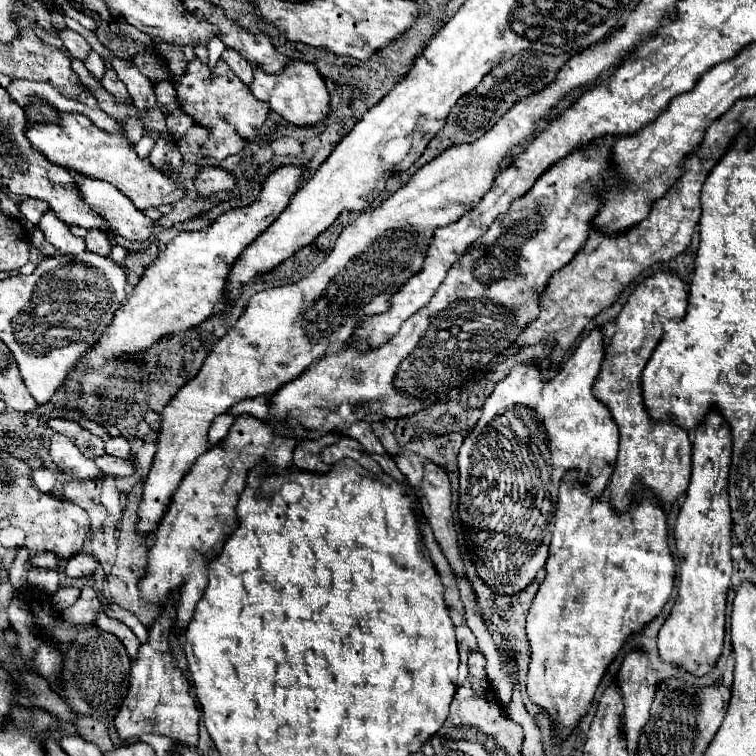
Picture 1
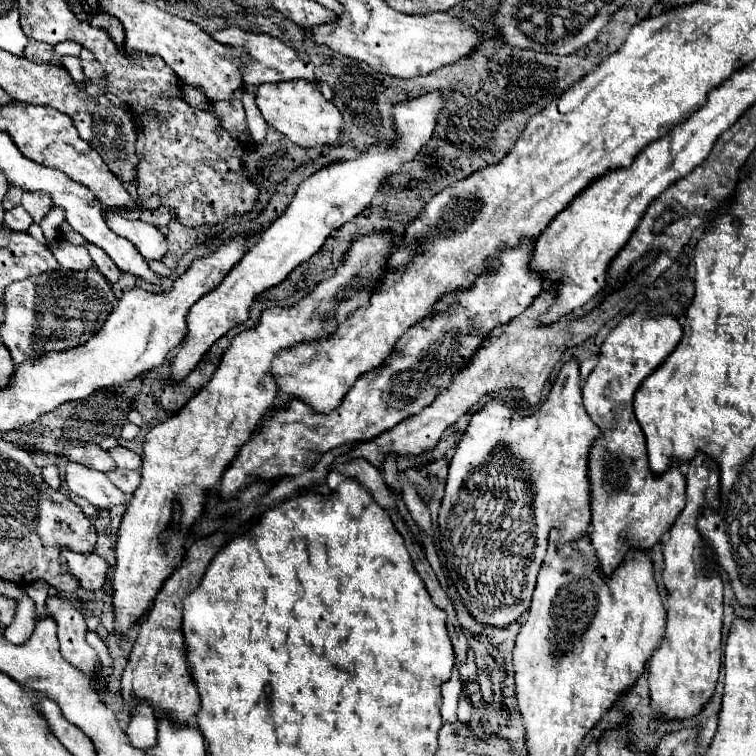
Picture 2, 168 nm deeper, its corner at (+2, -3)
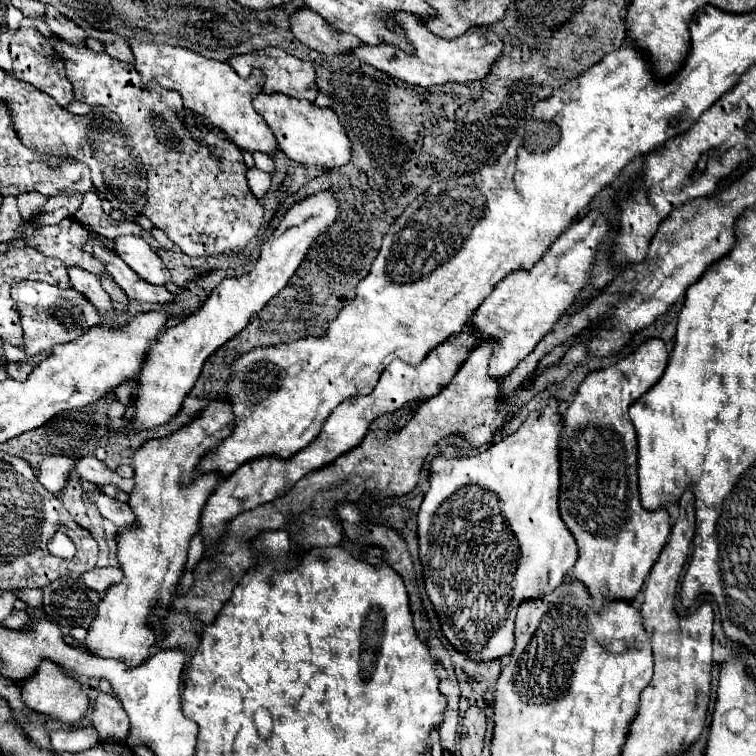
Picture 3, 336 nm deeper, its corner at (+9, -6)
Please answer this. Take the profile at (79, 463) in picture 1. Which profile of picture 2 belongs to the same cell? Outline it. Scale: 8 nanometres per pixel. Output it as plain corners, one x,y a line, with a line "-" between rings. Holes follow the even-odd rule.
64,461
64,479
72,493
88,499
100,509
128,501
128,497
120,489
116,489
114,483
110,483
106,473
94,471
86,465

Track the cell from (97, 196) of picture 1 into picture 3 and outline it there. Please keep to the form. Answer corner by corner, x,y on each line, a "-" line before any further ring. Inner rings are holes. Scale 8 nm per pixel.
119,236
115,238
115,244
115,252
121,256
121,260
149,284
165,286
171,280
167,266
141,236

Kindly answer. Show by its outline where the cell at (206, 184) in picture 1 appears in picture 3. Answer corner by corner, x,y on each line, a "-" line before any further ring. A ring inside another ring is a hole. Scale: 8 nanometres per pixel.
49,40
49,44
59,52
59,56
65,60
67,78
73,84
75,98
79,102
85,102
89,106
107,106
111,112
115,112
127,134
133,138
133,146
139,152
143,166
147,170
147,206
145,216
161,228
169,240
173,240
187,256
199,258
199,256
237,256
245,250
247,242
257,234
261,222
263,222
263,206
261,202
251,194
247,186
247,166
243,162
243,154
239,148
233,148
233,144
227,142
227,160
215,158
211,152
211,146
205,142
195,142
191,138
191,132
185,122
181,122
177,112
183,112
179,98
173,92
161,90
161,88
149,88
141,82
141,76
131,64
113,60
109,54
95,54
87,46
71,46
63,40

